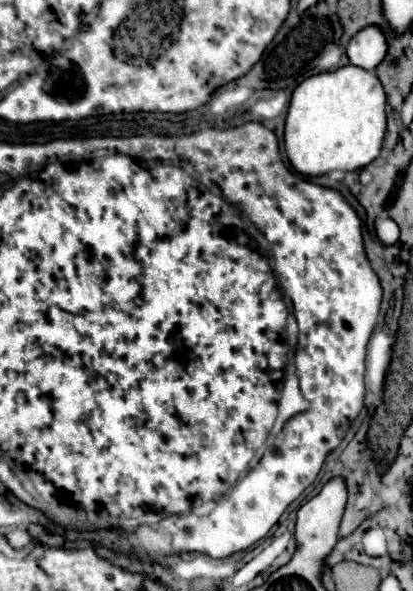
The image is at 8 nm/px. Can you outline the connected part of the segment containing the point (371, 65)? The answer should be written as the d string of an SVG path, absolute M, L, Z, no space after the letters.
M365 27L347 45L349 61L367 71L373 71L385 59L385 53L387 41L379 27Z

